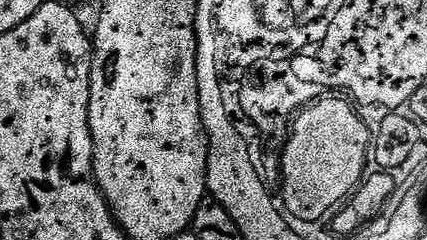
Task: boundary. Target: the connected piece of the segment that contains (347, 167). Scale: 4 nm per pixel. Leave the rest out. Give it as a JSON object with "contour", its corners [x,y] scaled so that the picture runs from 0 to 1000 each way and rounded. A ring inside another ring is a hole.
{"contour":[[[742,425],[712,446],[689,488],[677,533],[677,563],[663,617],[663,817],[672,829],[670,879],[691,917],[749,917],[759,892],[775,883],[796,833],[817,825],[827,800],[824,767],[850,700],[850,617],[859,617],[859,550],[841,533],[845,492],[834,492],[801,425]]]}

